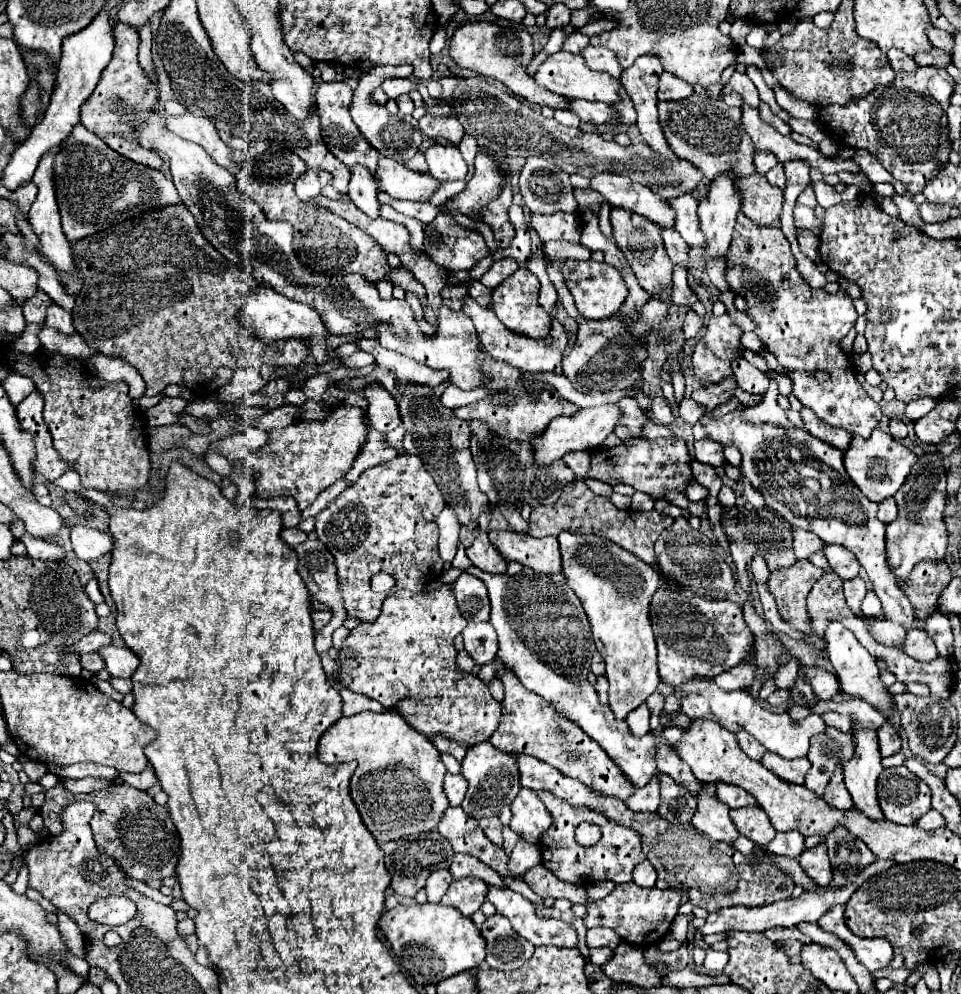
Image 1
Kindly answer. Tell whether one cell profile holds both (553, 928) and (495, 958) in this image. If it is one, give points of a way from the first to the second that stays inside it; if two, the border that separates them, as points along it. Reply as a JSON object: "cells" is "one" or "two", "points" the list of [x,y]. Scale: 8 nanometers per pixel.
{"cells":"two","points":[[497,914],[507,917],[517,936],[525,939],[535,948]]}

